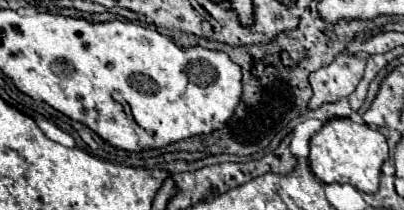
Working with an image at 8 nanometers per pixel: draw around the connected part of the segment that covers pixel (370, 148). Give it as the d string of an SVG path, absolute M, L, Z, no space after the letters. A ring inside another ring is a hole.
M335 118L325 122L325 126L313 134L309 168L325 184L351 184L357 190L371 194L379 188L381 166L387 154L387 140L377 128L371 128L367 124L355 124L347 118Z

